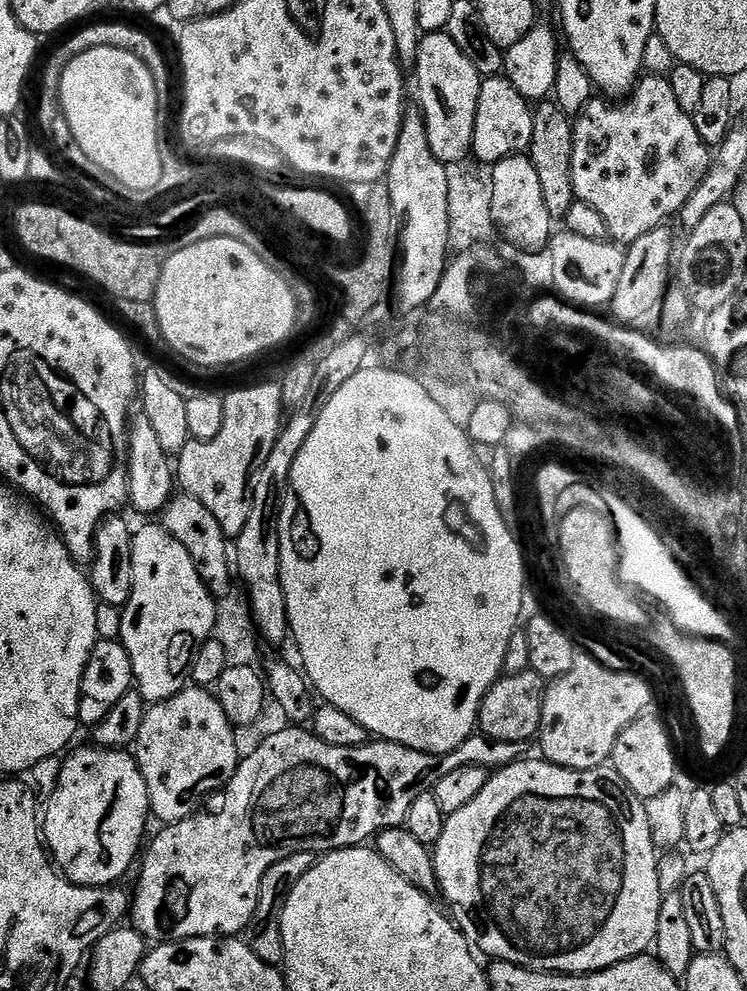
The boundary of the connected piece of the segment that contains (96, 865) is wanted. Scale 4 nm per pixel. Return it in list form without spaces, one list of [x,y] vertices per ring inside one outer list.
[[[73,747],[63,757],[56,789],[48,800],[48,809],[42,812],[42,839],[55,867],[70,883],[82,888],[107,888],[120,882],[132,863],[133,868],[137,863],[150,821],[150,805],[146,778],[142,778],[131,751],[91,747]]]

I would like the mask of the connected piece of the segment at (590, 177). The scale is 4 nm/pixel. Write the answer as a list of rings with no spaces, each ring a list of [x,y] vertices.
[[[641,75],[626,98],[613,103],[616,104],[613,108],[608,108],[607,103],[607,99],[593,98],[575,117],[570,174],[576,199],[586,202],[586,206],[594,206],[602,214],[608,235],[617,245],[629,246],[660,225],[667,225],[671,216],[673,219],[680,213],[702,182],[712,152],[698,138],[692,114],[678,106],[678,98],[674,98],[674,90],[670,90],[670,82],[664,76]]]

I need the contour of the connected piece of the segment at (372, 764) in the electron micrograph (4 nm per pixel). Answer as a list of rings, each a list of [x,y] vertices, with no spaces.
[[[284,726],[281,732],[272,732],[248,757],[241,759],[236,766],[236,773],[228,781],[223,789],[224,805],[217,812],[208,812],[205,816],[193,814],[187,820],[179,820],[177,824],[170,824],[161,827],[161,832],[151,840],[147,845],[146,851],[142,856],[140,868],[140,881],[136,884],[136,893],[133,891],[130,896],[130,924],[135,928],[145,941],[148,942],[167,942],[169,940],[189,940],[199,936],[215,936],[220,938],[236,938],[241,934],[247,933],[250,922],[254,918],[254,910],[258,910],[258,894],[262,886],[262,878],[274,862],[282,862],[282,858],[290,858],[290,854],[302,854],[311,852],[313,854],[323,854],[325,852],[334,852],[338,848],[354,848],[371,841],[376,833],[384,832],[387,828],[399,828],[403,825],[406,814],[410,810],[410,805],[414,802],[416,796],[421,796],[427,792],[432,792],[436,783],[446,774],[451,774],[453,770],[458,770],[458,766],[482,766],[489,770],[499,770],[508,764],[514,764],[525,755],[524,744],[515,744],[514,742],[498,742],[491,740],[489,736],[483,734],[472,734],[466,742],[458,746],[450,754],[441,756],[439,754],[430,755],[425,752],[419,752],[413,748],[407,748],[401,744],[389,744],[387,740],[379,738],[362,745],[360,748],[343,748],[342,746],[326,746],[311,731],[305,730],[300,726]]]

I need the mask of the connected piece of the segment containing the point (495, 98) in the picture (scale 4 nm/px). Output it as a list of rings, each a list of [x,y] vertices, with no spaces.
[[[503,75],[481,79],[478,114],[474,118],[472,156],[486,166],[493,166],[507,156],[527,153],[531,149],[534,134],[533,111],[533,105]]]

